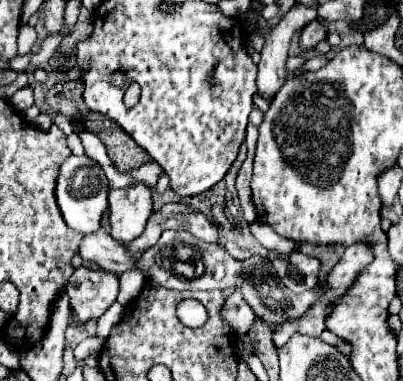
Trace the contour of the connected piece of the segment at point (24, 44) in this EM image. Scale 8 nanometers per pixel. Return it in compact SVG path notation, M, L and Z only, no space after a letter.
M22 24L18 32L18 54L16 56L30 54L34 44L36 44L36 30L30 24Z

